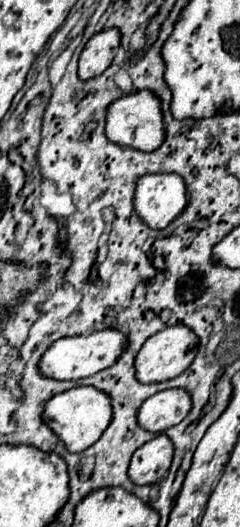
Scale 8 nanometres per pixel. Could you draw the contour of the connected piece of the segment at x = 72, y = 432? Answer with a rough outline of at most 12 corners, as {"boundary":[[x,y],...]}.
{"boundary":[[92,386],[46,404],[68,452],[82,452],[112,422],[112,398]]}

